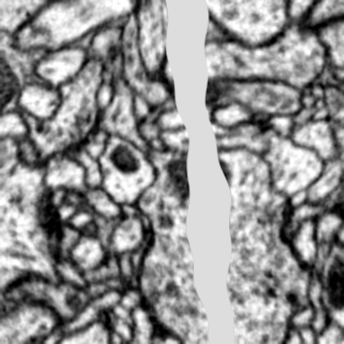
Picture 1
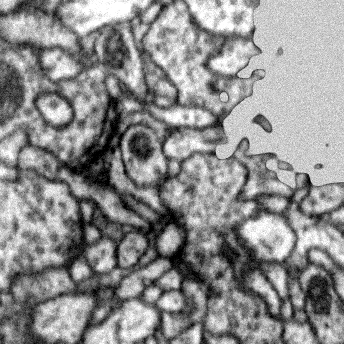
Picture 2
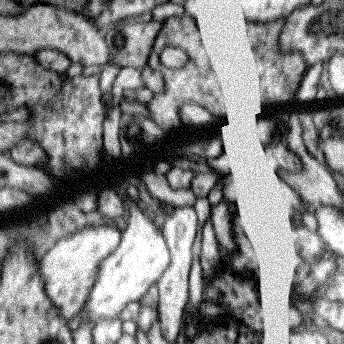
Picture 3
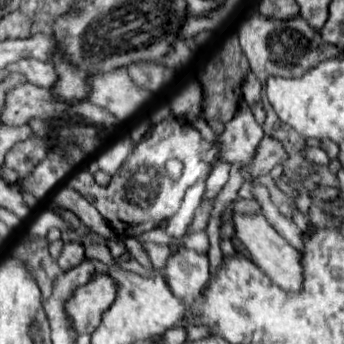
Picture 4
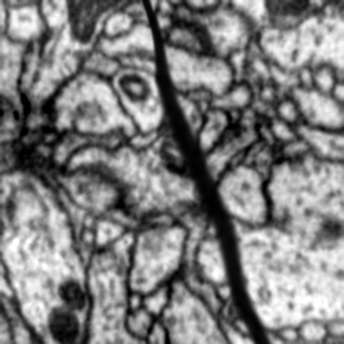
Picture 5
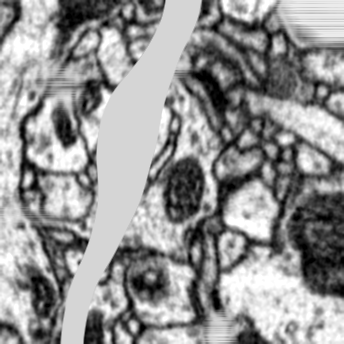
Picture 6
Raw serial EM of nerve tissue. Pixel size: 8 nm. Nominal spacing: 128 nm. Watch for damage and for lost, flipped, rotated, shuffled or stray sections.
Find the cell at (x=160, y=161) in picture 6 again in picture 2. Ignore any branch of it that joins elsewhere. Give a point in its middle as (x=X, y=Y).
(x=174, y=42)

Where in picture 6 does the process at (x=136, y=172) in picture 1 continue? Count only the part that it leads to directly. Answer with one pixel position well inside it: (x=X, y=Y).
(x=95, y=106)

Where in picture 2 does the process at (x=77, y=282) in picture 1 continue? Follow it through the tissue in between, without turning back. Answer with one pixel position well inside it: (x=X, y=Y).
(x=80, y=272)

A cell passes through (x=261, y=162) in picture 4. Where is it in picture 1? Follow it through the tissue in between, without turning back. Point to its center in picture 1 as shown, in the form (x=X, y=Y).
(x=342, y=109)

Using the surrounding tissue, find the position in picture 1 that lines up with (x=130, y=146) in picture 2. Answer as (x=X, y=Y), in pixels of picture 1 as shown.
(x=108, y=149)

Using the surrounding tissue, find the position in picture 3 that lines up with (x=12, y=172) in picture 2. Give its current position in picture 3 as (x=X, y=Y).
(x=17, y=170)

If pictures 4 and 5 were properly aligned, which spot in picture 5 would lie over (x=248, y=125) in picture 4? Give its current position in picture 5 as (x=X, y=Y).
(x=242, y=90)

